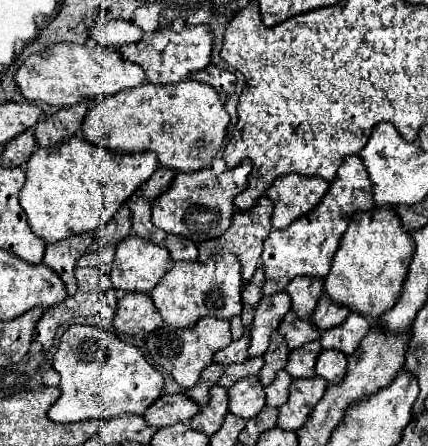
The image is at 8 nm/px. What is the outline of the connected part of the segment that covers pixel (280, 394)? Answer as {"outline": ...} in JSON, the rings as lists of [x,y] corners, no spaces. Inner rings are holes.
{"outline":[[[279,371],[275,375],[275,381],[265,389],[267,405],[269,407],[281,407],[289,397],[289,385],[291,385],[291,377],[285,371]]]}

